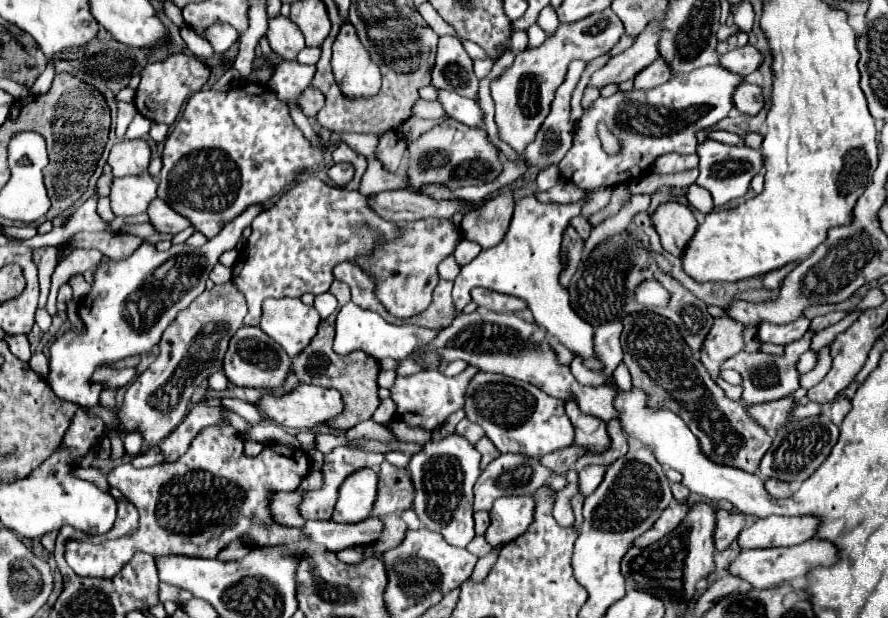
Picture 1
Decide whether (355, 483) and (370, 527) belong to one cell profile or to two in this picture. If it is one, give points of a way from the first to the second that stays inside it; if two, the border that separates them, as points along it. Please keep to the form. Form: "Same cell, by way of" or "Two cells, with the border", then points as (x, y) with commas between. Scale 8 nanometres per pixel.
Two cells, with the border (332, 517), (336, 522), (339, 523), (354, 523), (361, 522), (362, 520), (365, 520), (366, 518), (371, 516)

